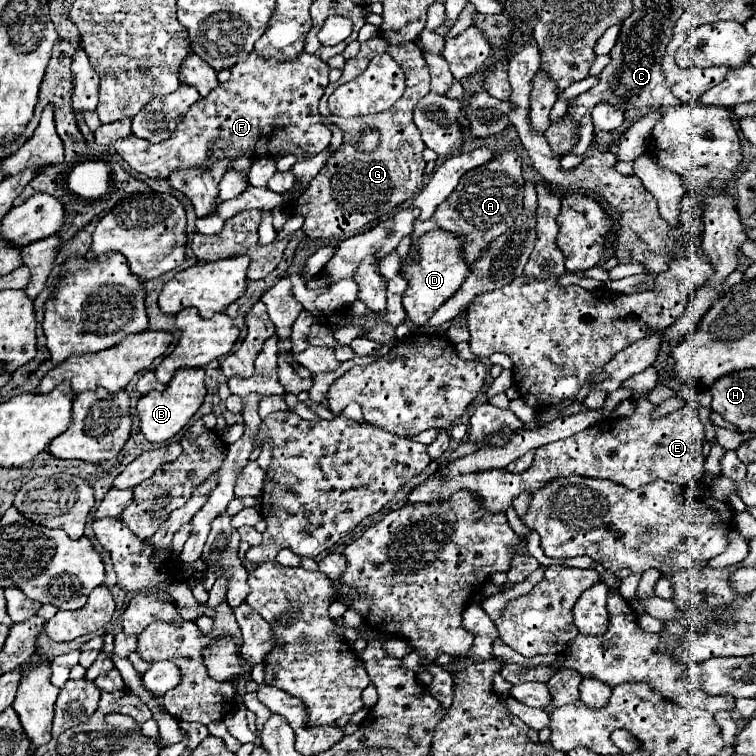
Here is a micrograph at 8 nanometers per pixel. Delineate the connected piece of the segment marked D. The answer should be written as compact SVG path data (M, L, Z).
M444 229L428 231L414 243L418 249L420 261L414 263L410 253L402 259L400 275L408 281L408 287L402 293L402 305L406 309L408 319L412 319L418 327L426 323L438 311L438 307L442 307L460 289L460 285L470 275L470 265L464 261L460 241L462 239L456 233L450 233Z

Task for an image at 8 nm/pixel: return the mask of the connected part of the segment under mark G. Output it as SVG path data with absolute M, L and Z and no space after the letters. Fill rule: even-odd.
M374 37L362 43L360 53L346 61L346 67L342 71L342 77L336 83L328 83L324 97L320 99L320 115L332 119L342 131L346 145L340 145L340 149L330 157L328 165L312 179L310 187L292 203L292 213L304 215L304 227L302 231L308 237L342 237L342 235L356 235L366 227L372 227L374 223L384 221L390 211L408 201L414 199L422 187L424 187L424 167L426 161L422 159L424 141L420 137L420 131L416 129L412 121L412 109L420 97L430 93L430 73L428 65L424 61L424 51L416 43L402 43L402 45L390 45L382 37ZM372 51L385 51L402 67L406 75L406 93L392 105L388 111L366 115L366 117L332 117L328 109L328 97L334 93L334 89L346 81L352 81L360 73L366 71L368 63L372 61ZM366 129L376 129L380 133L380 143L374 151L362 153L358 151L358 137Z

